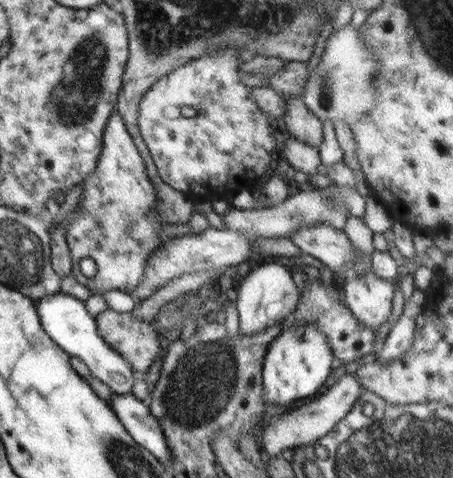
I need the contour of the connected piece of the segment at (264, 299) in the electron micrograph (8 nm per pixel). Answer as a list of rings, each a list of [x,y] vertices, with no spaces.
[[[266,263],[248,272],[239,285],[234,300],[240,320],[240,332],[256,334],[280,324],[286,316],[294,313],[300,300],[300,292],[292,278],[292,271],[278,263]]]

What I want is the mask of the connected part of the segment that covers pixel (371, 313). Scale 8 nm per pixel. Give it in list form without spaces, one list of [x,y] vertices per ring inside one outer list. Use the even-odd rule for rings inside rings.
[[[372,271],[345,276],[344,296],[348,310],[360,325],[378,330],[392,313],[395,282],[382,279]]]

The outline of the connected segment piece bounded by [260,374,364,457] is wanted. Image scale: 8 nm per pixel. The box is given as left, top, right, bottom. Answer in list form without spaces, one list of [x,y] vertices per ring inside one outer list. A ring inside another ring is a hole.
[[[345,374],[326,393],[320,394],[318,398],[314,398],[298,408],[292,408],[289,412],[284,411],[272,422],[266,422],[266,426],[262,427],[262,435],[260,436],[263,453],[276,457],[280,456],[285,449],[306,446],[323,438],[338,421],[348,414],[356,401],[360,400],[362,391],[364,391],[364,386],[358,380],[356,374]]]

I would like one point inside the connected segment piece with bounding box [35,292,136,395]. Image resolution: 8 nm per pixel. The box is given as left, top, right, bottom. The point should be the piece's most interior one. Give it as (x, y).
(67, 321)

